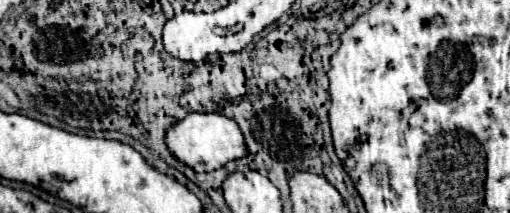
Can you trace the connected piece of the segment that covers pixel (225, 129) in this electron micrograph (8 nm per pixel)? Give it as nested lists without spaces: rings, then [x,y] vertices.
[[[198,112],[188,114],[184,120],[180,120],[180,124],[174,124],[168,130],[166,144],[168,144],[168,150],[180,162],[194,168],[196,172],[218,170],[218,168],[226,166],[228,162],[238,160],[248,154],[246,138],[244,138],[240,126],[232,118],[222,116],[222,114],[198,114]]]

